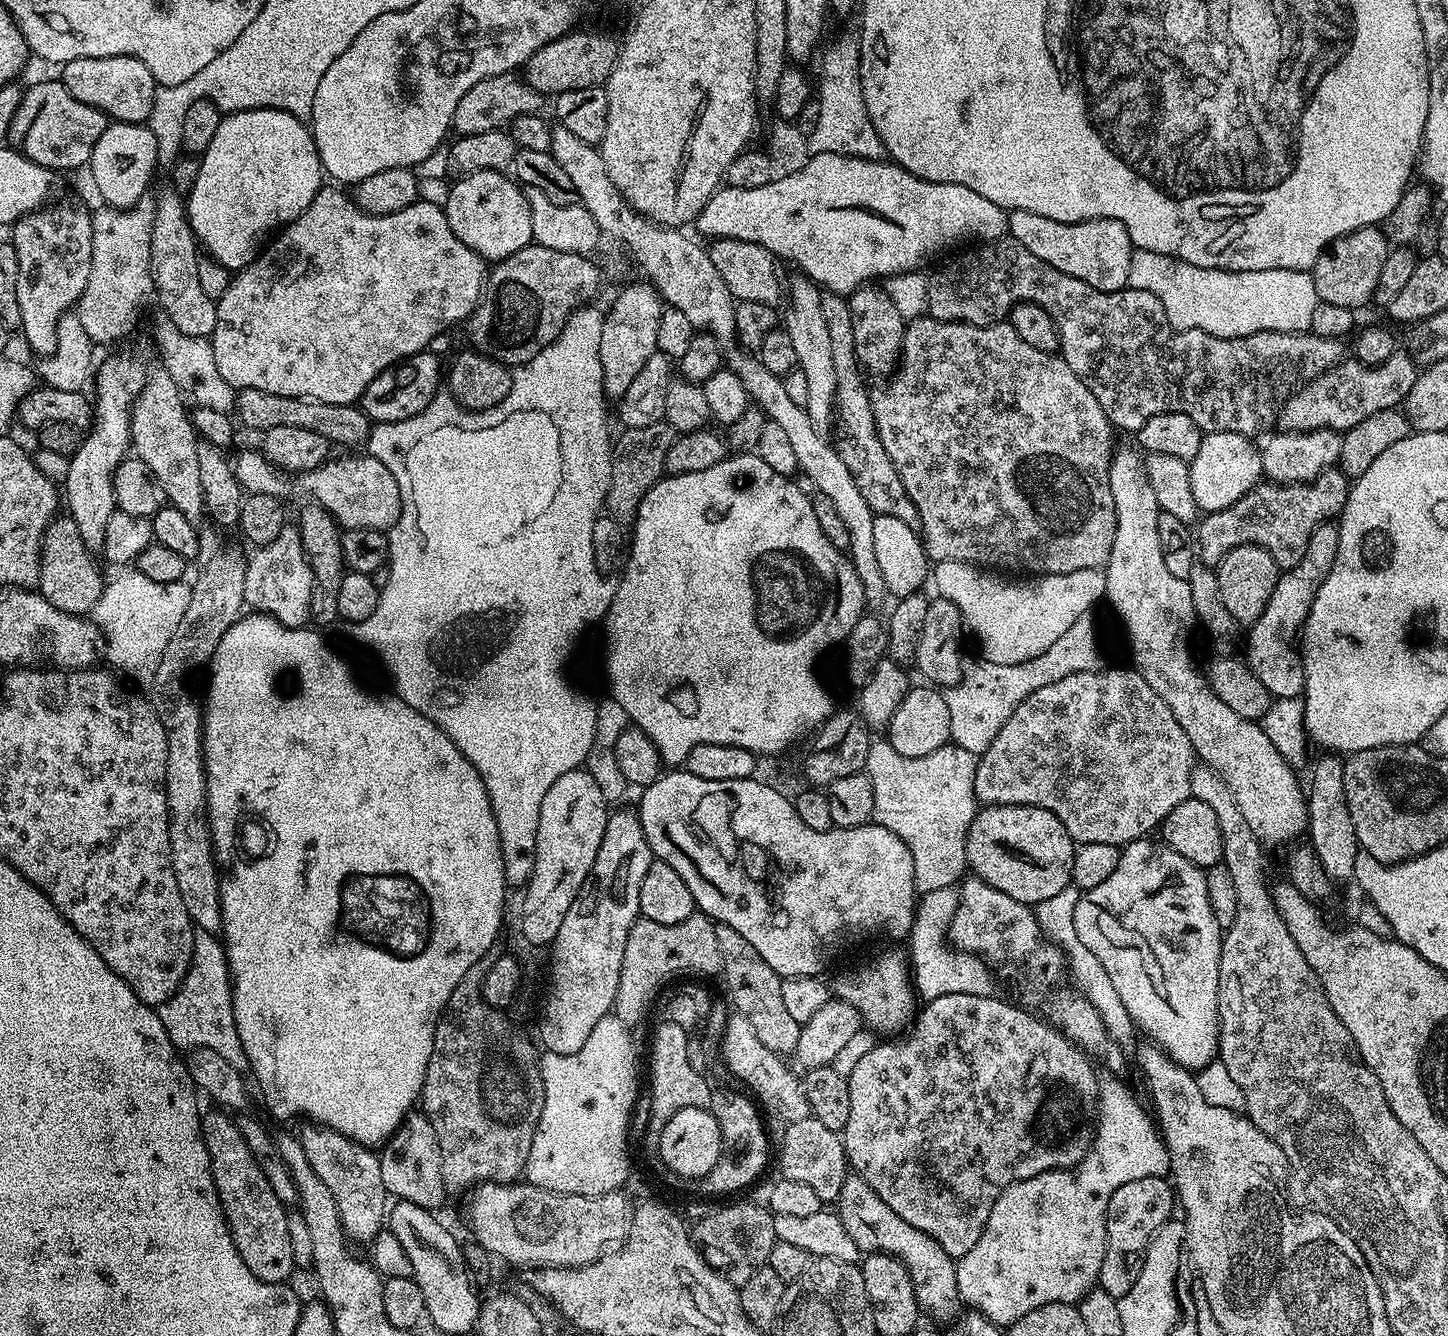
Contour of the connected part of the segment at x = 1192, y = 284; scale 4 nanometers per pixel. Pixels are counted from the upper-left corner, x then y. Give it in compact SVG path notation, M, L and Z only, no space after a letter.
M1140 252L1134 264L1129 285L1154 293L1162 302L1169 321L1184 330L1208 332L1211 336L1234 340L1255 332L1306 332L1310 329L1310 318L1314 318L1314 306L1318 301L1311 271L1271 268L1227 272L1221 268L1196 268L1192 264L1177 263L1175 259L1157 256L1155 252Z

